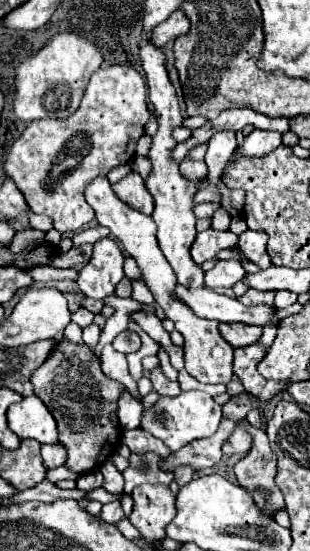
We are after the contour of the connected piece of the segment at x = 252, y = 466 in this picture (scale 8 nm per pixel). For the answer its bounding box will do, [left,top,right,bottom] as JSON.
[233,420,285,518]

